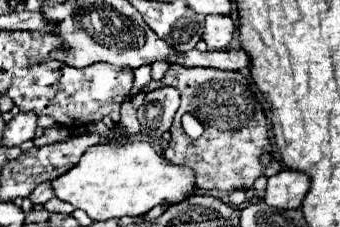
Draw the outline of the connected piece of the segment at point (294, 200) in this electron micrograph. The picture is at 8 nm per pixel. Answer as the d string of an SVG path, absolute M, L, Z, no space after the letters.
M285 168L269 178L263 202L273 208L293 210L301 206L301 200L307 194L307 190L309 190L309 176Z

